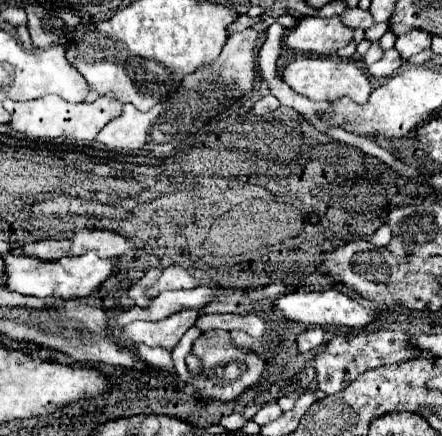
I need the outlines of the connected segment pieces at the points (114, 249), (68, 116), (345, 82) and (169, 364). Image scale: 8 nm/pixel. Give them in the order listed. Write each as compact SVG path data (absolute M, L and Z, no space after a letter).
M81 230L71 240L71 250L75 256L97 252L101 258L119 258L129 250L127 238L117 232L107 230Z
M43 96L29 102L5 100L5 108L11 112L11 128L27 134L29 138L77 138L77 140L95 140L105 124L119 118L123 112L123 102L115 96L103 96L89 104L71 104L59 96Z
M301 56L293 62L289 62L283 70L283 80L297 94L307 96L309 100L315 100L315 102L321 102L321 100L333 102L341 96L347 96L355 104L365 104L373 90L369 76L357 64L353 64L351 60L331 60L331 58L323 58L323 56L317 56L317 58Z
M145 344L137 346L137 356L149 364L151 368L157 370L165 370L165 372L173 372L173 360L171 360L171 352L163 350L163 348L151 348Z

